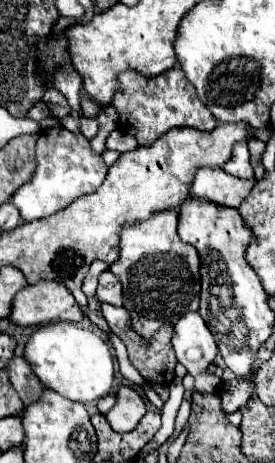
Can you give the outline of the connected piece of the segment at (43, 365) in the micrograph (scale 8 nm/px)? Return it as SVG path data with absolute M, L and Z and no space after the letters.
M55 322L41 326L29 336L25 358L31 362L33 372L45 388L59 392L75 402L97 402L113 390L115 362L109 344L95 332L79 328L69 322Z

